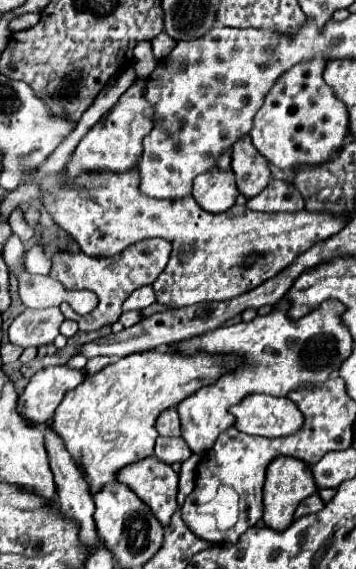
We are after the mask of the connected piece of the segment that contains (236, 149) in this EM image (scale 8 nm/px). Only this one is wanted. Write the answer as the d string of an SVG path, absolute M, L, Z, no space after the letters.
M243 136L235 146L233 146L233 172L237 178L237 188L243 196L251 198L259 194L267 184L269 184L269 162L259 150L251 144L251 136Z

